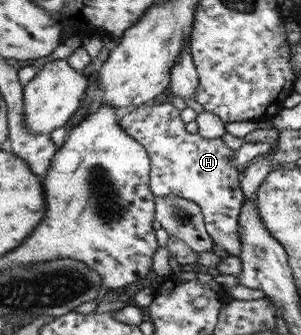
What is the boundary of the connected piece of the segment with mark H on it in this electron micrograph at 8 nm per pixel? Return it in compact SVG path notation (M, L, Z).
M173 104L143 105L137 110L121 117L120 127L125 133L135 138L141 145L148 149L151 157L151 188L157 196L177 196L189 199L199 205L204 215L204 222L212 242L228 251L231 256L239 256L243 251L241 244L241 223L239 221L239 209L243 203L243 191L239 185L239 173L232 157L235 144L225 138L205 139L201 135L193 135L185 131L185 123L181 121L180 110Z

